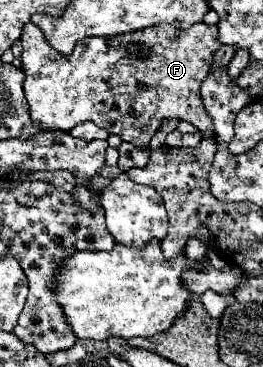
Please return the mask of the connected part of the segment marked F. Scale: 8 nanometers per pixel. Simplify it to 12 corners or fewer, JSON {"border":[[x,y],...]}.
{"border":[[217,25],[21,33],[31,121],[93,121],[145,149],[177,117],[213,137],[199,85]]}

